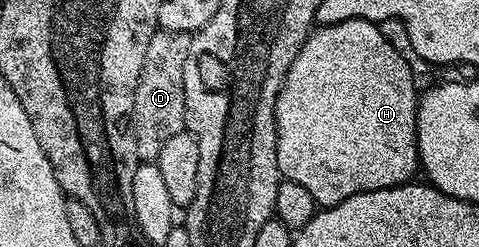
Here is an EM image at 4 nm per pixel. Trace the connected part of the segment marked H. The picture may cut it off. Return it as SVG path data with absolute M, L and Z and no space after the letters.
M344 20L338 24L326 24L318 27L316 30L310 31L309 37L305 39L305 44L299 50L299 54L291 62L291 66L287 70L285 75L285 81L281 83L281 89L277 95L277 101L275 102L275 118L277 119L277 168L280 170L284 179L290 180L291 182L299 182L299 186L303 186L309 193L311 198L315 198L315 202L321 208L330 208L335 206L339 202L343 202L347 198L351 198L355 194L363 194L364 192L374 192L380 188L394 188L400 184L410 183L414 179L413 175L418 175L419 172L419 161L417 158L417 102L419 99L419 88L416 88L415 77L413 71L409 69L409 64L399 54L399 50L395 50L395 46L388 40L386 36L381 33L380 27L372 20Z

